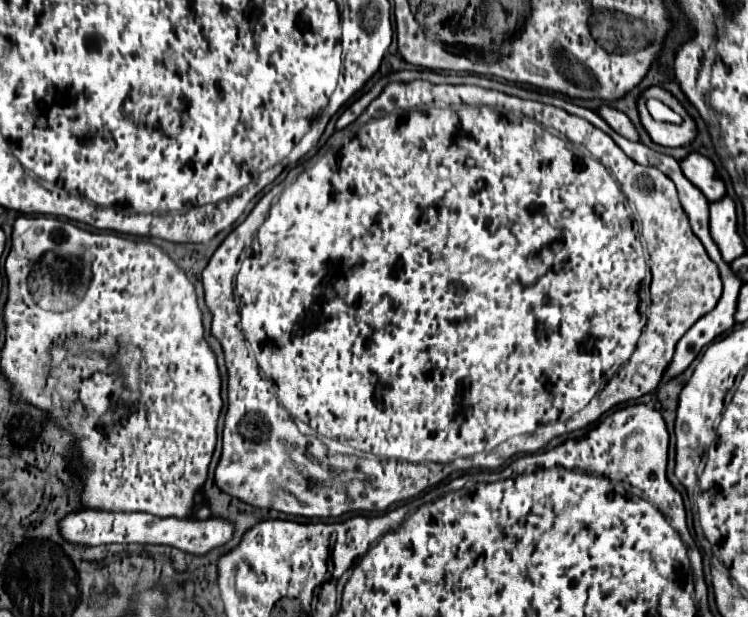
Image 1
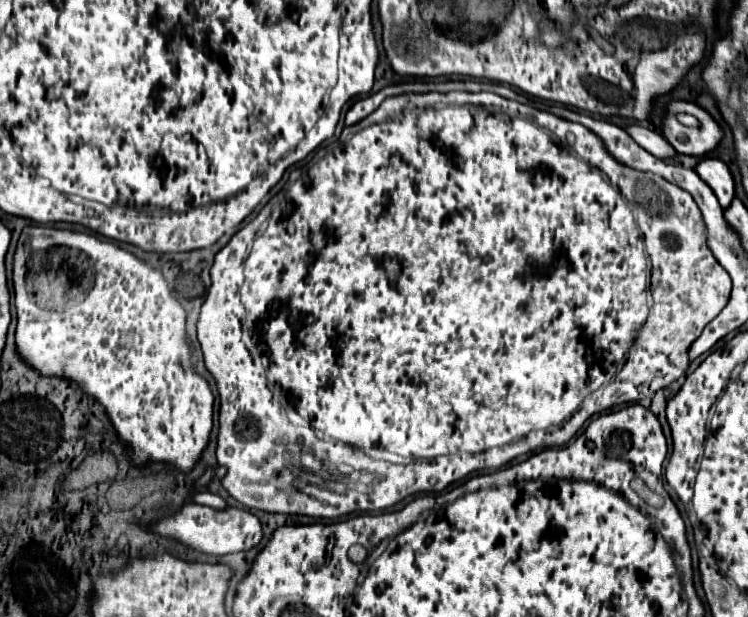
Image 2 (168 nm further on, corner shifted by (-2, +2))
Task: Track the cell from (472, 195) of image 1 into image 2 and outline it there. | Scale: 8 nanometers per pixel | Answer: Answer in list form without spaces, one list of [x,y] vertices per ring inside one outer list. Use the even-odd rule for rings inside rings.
[[[451,91],[447,95],[441,95],[441,93],[423,93],[423,95],[409,93],[409,95],[389,97],[389,99],[385,99],[381,103],[381,107],[377,111],[373,111],[367,119],[359,122],[359,127],[361,127],[359,131],[345,133],[343,137],[339,137],[339,141],[319,148],[312,160],[301,169],[298,169],[300,170],[298,179],[292,180],[291,178],[287,181],[283,188],[286,195],[280,198],[281,203],[273,211],[271,219],[266,219],[266,208],[263,208],[253,221],[247,223],[245,227],[239,229],[229,239],[229,243],[215,255],[215,263],[211,267],[211,281],[213,283],[209,287],[209,293],[207,293],[205,301],[203,301],[203,305],[201,305],[201,313],[199,313],[199,319],[197,319],[197,339],[201,343],[205,367],[213,375],[213,379],[217,383],[219,399],[221,399],[221,405],[219,405],[219,435],[217,435],[217,461],[219,461],[219,465],[227,467],[227,475],[223,477],[223,487],[229,491],[231,497],[235,497],[239,503],[243,503],[249,509],[259,509],[259,511],[269,511],[269,513],[323,517],[323,519],[337,519],[337,517],[349,515],[353,511],[379,511],[379,509],[393,507],[395,503],[399,503],[399,501],[403,501],[403,499],[407,499],[411,495],[417,495],[417,493],[441,493],[447,485],[463,479],[471,471],[482,469],[498,470],[519,455],[545,449],[545,447],[561,447],[579,431],[579,427],[593,413],[615,407],[615,401],[637,403],[641,399],[651,399],[659,389],[665,389],[673,381],[677,381],[685,373],[685,369],[689,367],[689,347],[699,337],[703,327],[709,321],[713,321],[729,301],[731,277],[715,261],[715,257],[713,257],[713,253],[711,253],[711,249],[707,245],[703,217],[701,217],[699,207],[695,205],[693,197],[687,191],[683,191],[677,185],[667,183],[665,179],[661,179],[657,175],[639,173],[635,169],[629,169],[629,167],[617,163],[607,153],[601,139],[597,135],[593,135],[589,129],[585,129],[583,125],[579,125],[579,123],[571,123],[571,121],[565,121],[561,117],[553,117],[551,113],[543,113],[543,111],[537,111],[533,107],[525,107],[525,105],[521,105],[517,101],[503,99],[503,97],[495,95],[495,93]],[[533,121],[543,121],[543,127],[535,125]],[[547,127],[555,127],[555,133],[551,133]],[[567,133],[575,135],[573,147],[567,145]],[[621,191],[625,191],[625,193],[621,193]],[[251,241],[255,241],[253,247],[251,247]],[[662,241],[664,248],[662,247]],[[247,253],[249,253],[249,257],[247,257]],[[245,257],[247,257],[247,261],[245,261]],[[665,257],[667,257],[667,303],[671,303],[671,307],[667,305],[665,309],[671,311],[671,339],[655,339],[655,355],[651,355],[649,349],[645,351],[645,349],[639,349],[639,347],[633,349],[633,347],[635,347],[635,337],[639,335],[639,329],[643,327],[643,321],[647,319],[647,309],[649,309],[647,307],[647,269],[649,277],[651,277],[653,265],[657,265],[657,263],[665,265]],[[243,273],[245,273],[245,281],[243,281]],[[669,277],[671,277],[671,281],[669,281]],[[239,285],[241,285],[241,289],[239,289]],[[239,297],[243,297],[243,303],[241,303]],[[247,321],[251,321],[251,323],[247,323]],[[239,345],[255,345],[255,349],[239,349]],[[379,363],[383,363],[383,365],[379,365]],[[307,427],[311,427],[314,433],[305,435],[305,431],[311,431]],[[336,443],[337,446],[342,447],[336,447]],[[336,449],[343,449],[343,451],[336,451]],[[363,453],[366,455],[363,455]],[[289,459],[291,459],[291,463],[289,463]],[[375,459],[379,459],[379,461],[375,461]],[[289,467],[291,467],[291,471],[289,471]]]

